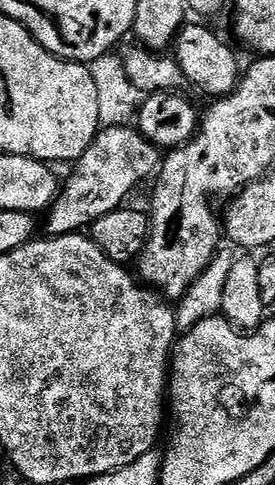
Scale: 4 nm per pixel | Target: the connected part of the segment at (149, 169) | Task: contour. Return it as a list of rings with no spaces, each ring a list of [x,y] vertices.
[[[128,126],[110,127],[101,129],[96,138],[90,144],[90,148],[86,148],[86,152],[74,164],[72,175],[63,183],[62,189],[47,211],[48,230],[47,233],[52,236],[61,234],[74,234],[83,231],[85,228],[91,227],[93,222],[97,222],[102,216],[106,216],[110,212],[121,209],[125,205],[124,197],[135,188],[139,182],[144,182],[148,177],[155,175],[158,170],[158,158],[156,162],[156,154],[158,148],[152,142],[144,139],[139,129],[129,128]]]

